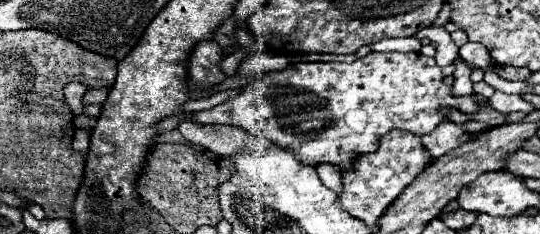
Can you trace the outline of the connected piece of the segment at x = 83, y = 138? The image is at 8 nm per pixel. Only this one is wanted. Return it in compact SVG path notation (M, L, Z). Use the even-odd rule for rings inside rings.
M77 130L77 132L75 132L73 150L75 150L75 152L87 152L87 150L89 150L89 132L87 132L87 130Z

